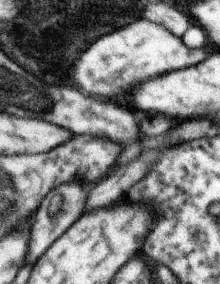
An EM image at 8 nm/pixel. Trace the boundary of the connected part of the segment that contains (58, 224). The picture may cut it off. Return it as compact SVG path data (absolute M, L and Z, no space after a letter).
M76 183L64 185L64 189L56 189L56 193L48 195L34 218L28 263L38 263L44 253L72 229L72 225L82 217L86 207L84 203L92 189L94 185L80 187L80 183Z

